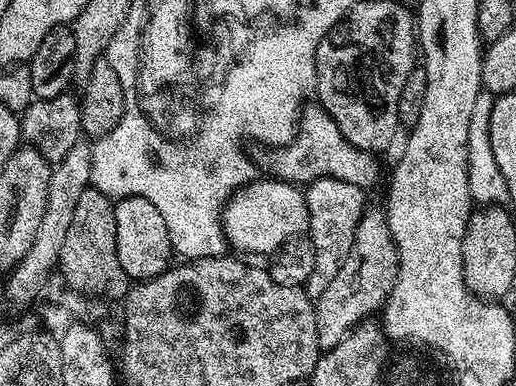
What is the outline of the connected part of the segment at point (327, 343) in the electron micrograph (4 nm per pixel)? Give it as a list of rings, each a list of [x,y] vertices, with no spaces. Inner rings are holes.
[[[368,207],[357,226],[353,246],[345,262],[341,262],[341,270],[337,270],[337,278],[333,278],[333,282],[325,286],[325,294],[314,301],[320,349],[337,346],[337,342],[341,342],[341,338],[345,338],[345,334],[349,334],[355,325],[374,317],[386,305],[398,273],[399,252],[387,225],[387,213],[382,207]]]

